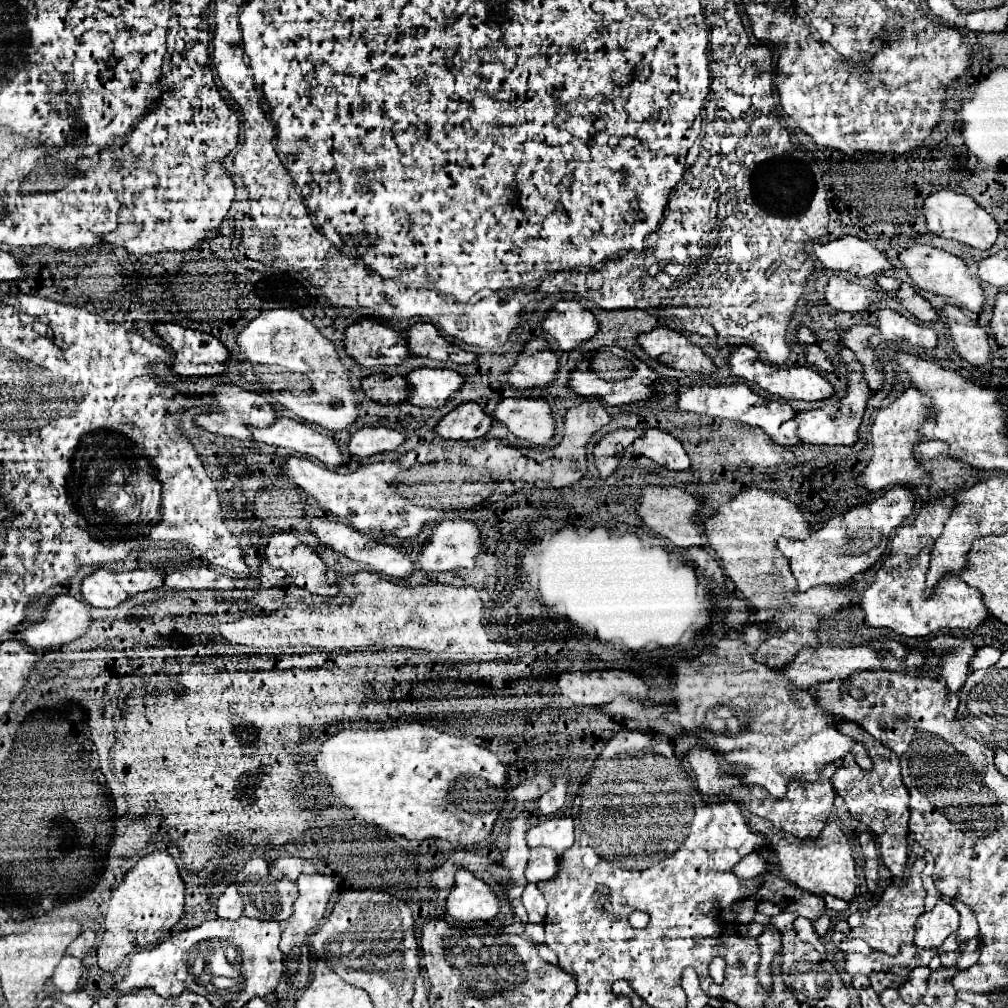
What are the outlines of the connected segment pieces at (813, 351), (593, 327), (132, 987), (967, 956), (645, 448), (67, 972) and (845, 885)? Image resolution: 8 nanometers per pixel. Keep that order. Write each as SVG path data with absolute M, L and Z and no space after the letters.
M808 345L804 349L806 349L806 361L808 361L808 365L816 367L818 371L836 371L836 367L828 359L828 355L820 349L820 345Z
M566 301L566 309L550 311L542 327L556 341L560 351L572 351L578 349L580 343L590 341L598 333L600 323L584 303Z
M168 937L154 949L150 949L150 951L146 949L146 951L132 955L130 969L128 969L126 977L120 983L116 983L114 991L116 993L134 993L142 987L152 987L152 989L156 989L158 995L162 995L166 991L166 987L194 987L194 993L198 993L198 995L206 993L206 987L202 987L202 983L198 983L198 973L194 975L194 971L190 969L190 965L188 965L190 961L184 961L184 959L188 959L188 953L192 953L192 951L196 951L196 947L182 953L180 947L174 941L170 941L170 937Z
M980 937L972 939L972 941L964 947L962 955L960 955L958 961L954 963L954 969L968 969L972 963L978 961L978 955L980 955Z
M648 429L642 439L634 441L634 451L652 459L654 463L672 469L686 471L690 467L690 459L682 447L682 443L660 429Z
M64 955L54 971L52 983L58 987L60 993L70 993L82 989L80 981L82 981L82 961L72 955Z
M828 823L822 829L822 833L812 841L810 839L808 841L790 839L788 845L774 843L774 851L778 855L780 873L784 875L784 879L798 885L800 889L804 889L812 895L834 895L848 903L852 899L862 899L856 893L856 869L854 869L850 841L838 829L836 823Z

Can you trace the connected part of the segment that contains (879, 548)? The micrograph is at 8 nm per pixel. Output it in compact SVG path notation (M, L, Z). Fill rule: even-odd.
M894 487L868 505L854 507L848 513L830 519L822 529L812 531L806 541L780 539L778 549L790 559L792 573L798 581L798 591L808 591L816 585L840 585L854 575L868 571L886 551L886 541L900 527L902 519L912 515L914 493L908 487Z

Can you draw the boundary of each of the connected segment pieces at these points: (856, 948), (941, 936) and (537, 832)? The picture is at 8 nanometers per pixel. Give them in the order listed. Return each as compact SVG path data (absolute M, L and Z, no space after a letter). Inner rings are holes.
M842 941L840 949L844 953L862 953L862 955L870 955L872 953L872 949L864 941Z
M938 901L932 911L920 915L914 945L918 949L938 949L958 929L958 919L958 911L950 903Z
M550 817L544 823L532 827L526 833L528 847L548 847L556 853L566 851L570 845L574 845L574 825L572 817Z

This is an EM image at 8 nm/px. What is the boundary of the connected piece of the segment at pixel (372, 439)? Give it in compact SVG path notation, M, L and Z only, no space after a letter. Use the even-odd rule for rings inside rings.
M364 427L356 431L348 443L352 455L358 457L372 457L384 451L396 451L398 445L406 441L406 435L392 431L388 427Z

